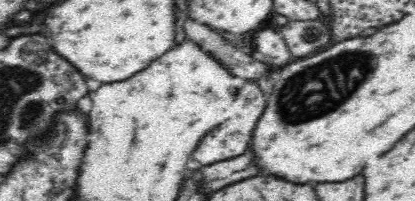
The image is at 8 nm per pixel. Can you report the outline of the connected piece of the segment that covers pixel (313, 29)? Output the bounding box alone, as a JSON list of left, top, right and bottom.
[278,19,332,59]

